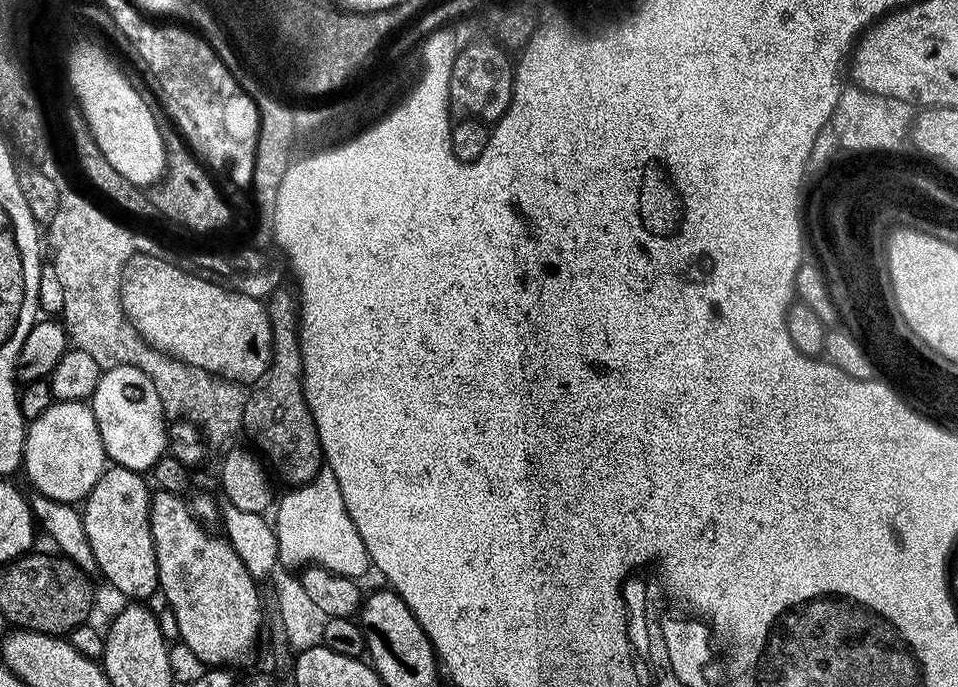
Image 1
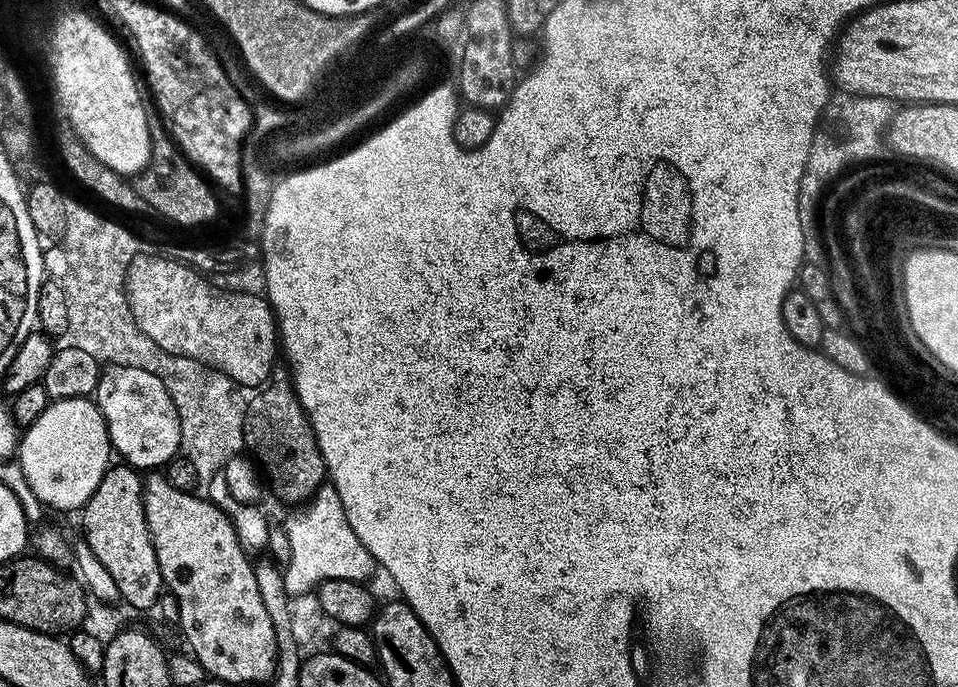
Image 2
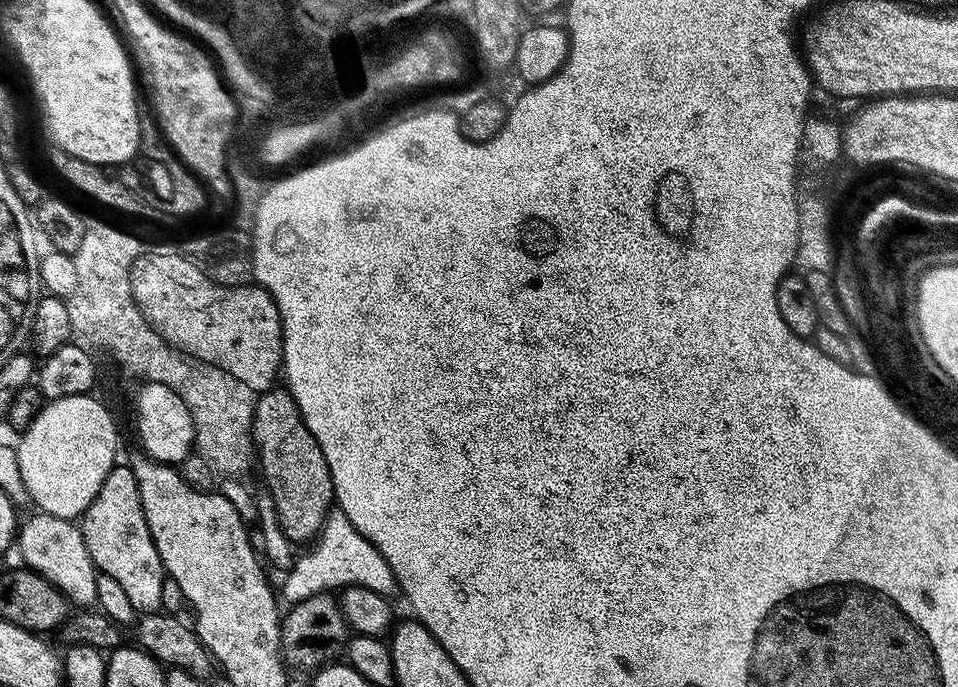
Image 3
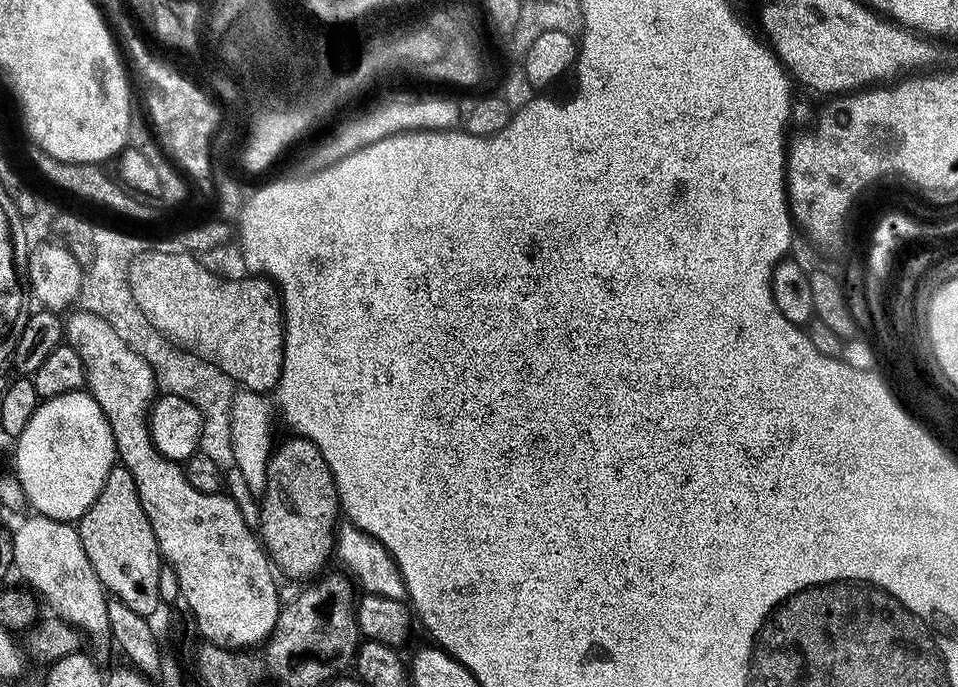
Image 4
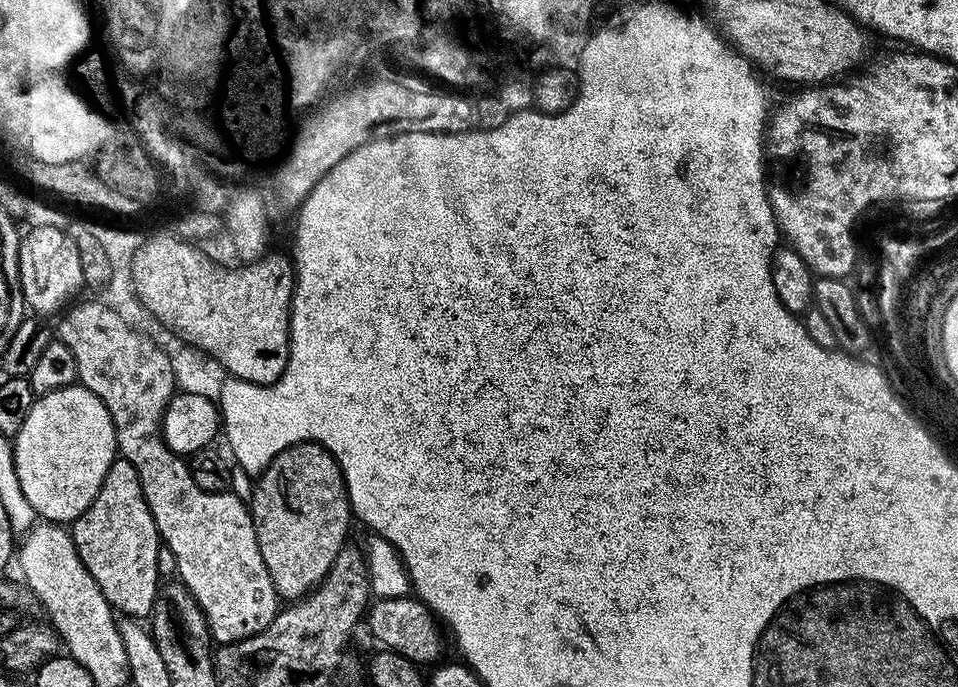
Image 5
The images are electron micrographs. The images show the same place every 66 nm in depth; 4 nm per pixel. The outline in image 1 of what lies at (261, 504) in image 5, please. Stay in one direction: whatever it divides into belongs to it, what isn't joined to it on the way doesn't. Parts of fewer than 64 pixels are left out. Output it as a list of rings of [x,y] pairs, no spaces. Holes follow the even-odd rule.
[[[278,288],[266,300],[272,331],[272,361],[267,376],[255,389],[257,392],[253,391],[246,402],[242,432],[260,447],[259,455],[266,458],[273,473],[276,471],[288,483],[286,485],[297,486],[310,482],[319,474],[324,464],[324,451],[304,393],[298,296],[295,291]]]

